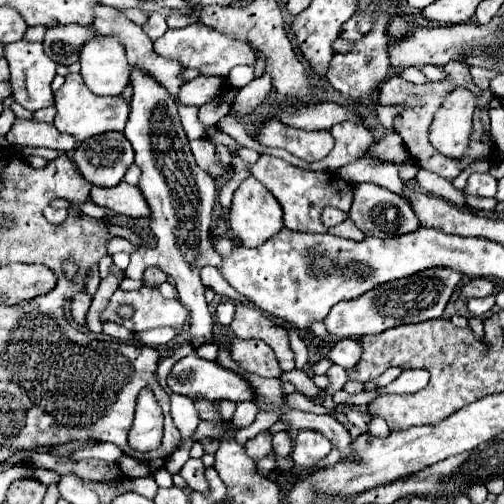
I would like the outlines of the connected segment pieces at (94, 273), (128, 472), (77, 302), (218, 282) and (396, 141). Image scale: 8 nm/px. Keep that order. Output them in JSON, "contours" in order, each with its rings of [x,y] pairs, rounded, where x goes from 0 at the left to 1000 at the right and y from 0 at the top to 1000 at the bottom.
{"contours":[[[[185,528],[179,532],[179,540],[175,540],[175,548],[171,554],[171,577],[181,587],[187,589],[188,581],[194,575],[200,552],[196,546],[194,528]]],[[[242,905],[234,917],[234,929],[242,933],[242,940],[250,948],[274,948],[274,944],[294,944],[298,940],[298,925],[286,921],[286,917],[274,917],[258,905]]],[[[155,583],[143,595],[143,631],[155,643],[171,643],[171,619],[179,611],[179,587],[175,583]]],[[[407,528],[397,538],[399,558],[409,571],[419,571],[427,581],[437,583],[450,591],[460,591],[468,599],[488,595],[484,587],[476,587],[472,579],[464,579],[452,560],[440,550],[438,542],[429,530]]],[[[778,262],[778,266],[762,270],[758,278],[750,278],[738,290],[738,302],[754,317],[782,317],[782,321],[790,321],[790,317],[806,317],[810,313],[810,302],[806,302],[806,294],[798,286],[798,274],[786,262]]]]}

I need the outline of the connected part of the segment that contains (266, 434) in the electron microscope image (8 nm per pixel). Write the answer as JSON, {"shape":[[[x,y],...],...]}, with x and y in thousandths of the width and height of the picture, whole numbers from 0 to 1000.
{"shape":[[[536,853],[516,857],[508,869],[492,873],[484,885],[488,885],[492,905],[512,917],[520,905],[528,905],[528,901],[540,897],[540,861],[536,861]]]}

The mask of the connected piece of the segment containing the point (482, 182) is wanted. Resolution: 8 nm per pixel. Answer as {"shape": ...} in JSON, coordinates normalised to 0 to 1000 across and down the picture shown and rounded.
{"shape":[[[940,341],[940,345],[933,345],[921,381],[933,381],[933,385],[940,385],[940,389],[980,393],[980,389],[984,389],[984,353],[972,349],[968,341],[964,341],[964,345]]]}

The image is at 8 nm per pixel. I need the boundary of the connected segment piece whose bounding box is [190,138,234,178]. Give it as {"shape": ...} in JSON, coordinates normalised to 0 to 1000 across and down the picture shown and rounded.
{"shape":[[[405,274],[377,282],[377,294],[381,294],[381,306],[385,306],[385,313],[389,313],[389,325],[393,325],[405,341],[413,341],[421,353],[429,353],[429,349],[437,349],[437,345],[448,345],[458,333],[464,335],[462,325],[452,325],[452,329],[440,333],[440,325],[429,317],[429,298],[425,298],[425,290],[421,290],[417,282],[409,282]]]}

